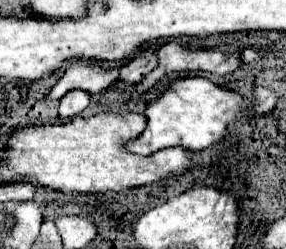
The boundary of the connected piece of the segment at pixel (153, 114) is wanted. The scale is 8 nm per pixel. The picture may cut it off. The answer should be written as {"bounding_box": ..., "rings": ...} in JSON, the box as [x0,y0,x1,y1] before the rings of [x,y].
{"bounding_box":[126,76,250,156],"rings":[[[202,76],[176,78],[156,100],[146,106],[146,128],[138,140],[126,142],[126,150],[144,156],[172,146],[182,146],[186,150],[204,150],[222,140],[228,128],[234,126],[236,120],[240,120],[248,110],[250,104],[242,96],[220,88]]]}

